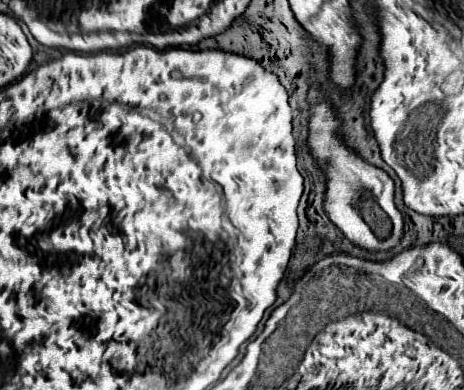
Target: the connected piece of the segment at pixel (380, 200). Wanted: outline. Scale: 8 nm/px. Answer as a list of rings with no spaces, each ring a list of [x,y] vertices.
[[[314,86],[308,94],[312,106],[310,116],[310,150],[326,166],[328,190],[324,208],[328,218],[344,232],[344,236],[362,250],[388,252],[396,248],[404,236],[404,220],[394,204],[394,182],[384,170],[364,162],[358,154],[348,150],[336,132],[338,122],[328,104],[322,104],[320,90]]]

